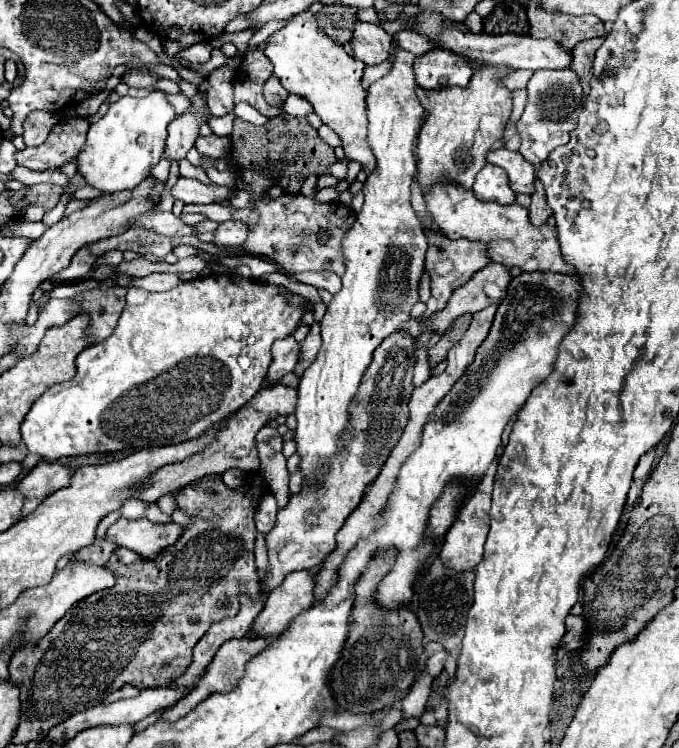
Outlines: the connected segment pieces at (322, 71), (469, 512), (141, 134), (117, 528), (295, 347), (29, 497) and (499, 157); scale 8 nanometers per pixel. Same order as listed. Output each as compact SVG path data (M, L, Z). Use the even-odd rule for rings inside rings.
M309 11L295 15L285 29L271 35L265 55L273 63L273 73L279 77L281 85L289 93L309 99L321 121L341 137L347 159L359 161L367 171L373 171L377 161L367 143L367 89L361 85L365 65L347 55L345 47L321 33L315 15Z
M475 491L467 499L465 507L459 511L459 517L447 531L443 549L439 553L439 559L445 563L445 567L455 569L455 571L469 571L483 559L483 545L489 533L489 509L491 509L491 497L481 491Z
M159 89L143 99L121 97L119 101L111 103L103 119L89 127L87 143L77 155L77 173L101 193L115 193L137 187L159 163L165 149L167 125L173 119L175 109L169 105L167 95Z
M117 519L113 527L109 527L105 539L113 539L117 545L127 547L141 555L143 559L153 559L161 549L173 545L177 537L181 537L183 527L175 523L157 525L149 519Z
M293 335L273 343L273 349L271 349L273 363L267 373L267 383L269 383L267 387L279 383L285 373L291 373L295 369L297 355L299 355L299 343L293 339Z
M43 461L37 467L33 467L17 483L17 491L23 495L23 517L35 511L45 497L69 485L69 479L71 479L71 473L63 465Z
M505 147L487 153L487 163L493 163L507 171L511 189L515 193L531 195L535 191L535 167L521 157L519 151L509 151Z

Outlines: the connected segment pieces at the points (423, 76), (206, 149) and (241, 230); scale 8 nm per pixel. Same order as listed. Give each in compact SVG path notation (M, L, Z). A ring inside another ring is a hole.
M431 49L413 63L417 85L423 89L441 89L445 85L465 87L473 75L471 61L449 49Z
M213 133L213 135L209 135L209 137L199 137L199 139L195 141L195 149L197 149L201 155L213 157L213 159L227 157L229 151L231 151L231 139L229 139L229 137L217 137L217 135Z
M225 221L219 225L215 235L217 235L217 245L227 249L237 249L245 243L247 225L241 221Z

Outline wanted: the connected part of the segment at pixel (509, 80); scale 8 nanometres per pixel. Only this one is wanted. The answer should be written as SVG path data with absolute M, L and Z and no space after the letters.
M511 71L507 77L505 77L505 85L513 91L513 89L525 89L525 85L527 85L527 81L531 79L531 75L533 73L529 73L529 71Z

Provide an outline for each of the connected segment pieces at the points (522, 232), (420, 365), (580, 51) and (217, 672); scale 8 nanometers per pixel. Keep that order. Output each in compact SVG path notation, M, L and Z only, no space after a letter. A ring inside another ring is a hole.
M437 181L425 193L427 209L435 219L437 229L449 239L469 239L481 241L487 245L489 259L493 263L501 263L505 267L519 267L521 271L557 271L565 275L575 275L573 265L567 265L559 253L557 231L553 225L545 223L543 227L535 227L529 221L529 213L519 203L501 205L479 201L471 189L461 187L455 181Z
M419 349L417 351L417 365L415 365L415 377L413 383L423 385L429 379L429 365L427 365L427 349Z
M603 37L585 39L585 41L577 43L571 51L573 61L571 61L569 69L573 69L579 75L585 95L589 91L589 81L591 81L591 71L593 71L593 57L595 57L595 51L601 47L601 43L603 43Z
M249 637L233 639L233 641L225 643L225 645L217 651L217 657L209 663L209 667L207 667L205 675L201 677L197 689L195 689L191 695L187 695L183 701L179 701L177 705L173 705L171 709L167 709L167 711L163 713L161 719L165 719L165 721L177 721L177 719L181 719L181 715L185 717L185 715L193 709L193 705L199 705L199 703L203 703L205 699L209 699L209 695L213 695L213 693L229 693L229 691L233 691L233 687L237 687L239 679L241 679L243 673L245 673L245 663L247 663L253 655L257 655L259 651L263 651L267 645L269 645L267 639L249 639Z

